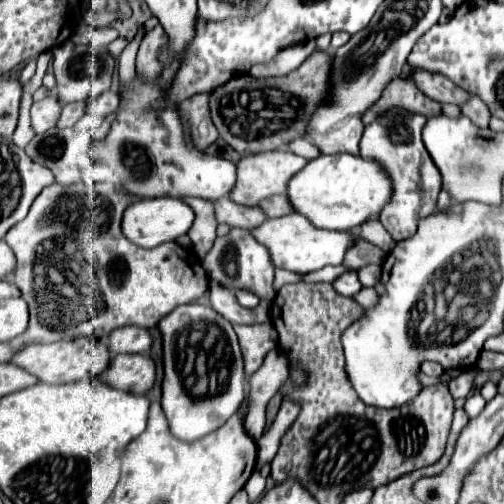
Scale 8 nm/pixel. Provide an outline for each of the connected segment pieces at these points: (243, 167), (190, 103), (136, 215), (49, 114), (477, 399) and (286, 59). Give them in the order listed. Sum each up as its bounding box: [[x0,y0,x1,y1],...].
[[229,150,307,206],[179,94,219,150],[121,198,193,248],[31,96,61,134],[465,392,485,418],[247,40,315,78]]

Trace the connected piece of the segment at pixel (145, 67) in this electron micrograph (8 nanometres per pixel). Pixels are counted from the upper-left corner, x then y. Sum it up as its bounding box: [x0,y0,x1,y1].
[137,24,167,78]

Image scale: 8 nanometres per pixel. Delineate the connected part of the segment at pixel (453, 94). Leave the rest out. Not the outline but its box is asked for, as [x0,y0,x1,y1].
[415,70,469,104]

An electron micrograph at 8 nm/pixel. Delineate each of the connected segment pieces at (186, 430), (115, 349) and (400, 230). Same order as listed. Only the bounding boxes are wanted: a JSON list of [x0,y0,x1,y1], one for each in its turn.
[[157,304,245,440],[107,328,151,354],[361,108,441,242]]

